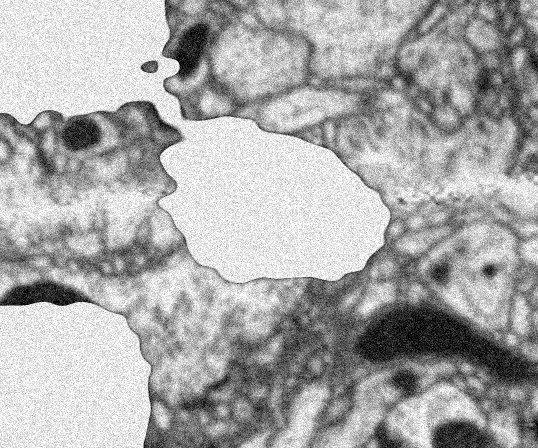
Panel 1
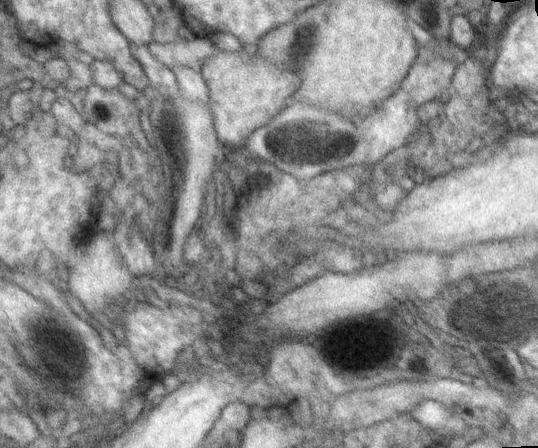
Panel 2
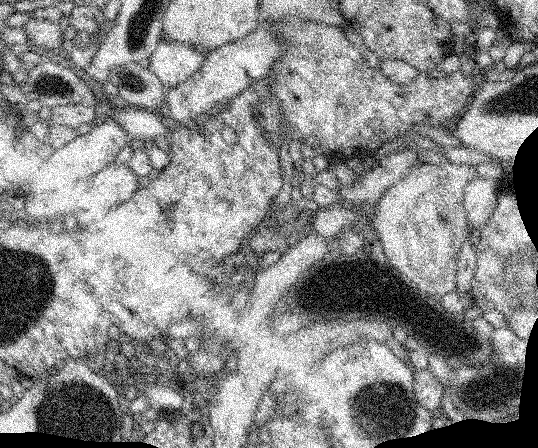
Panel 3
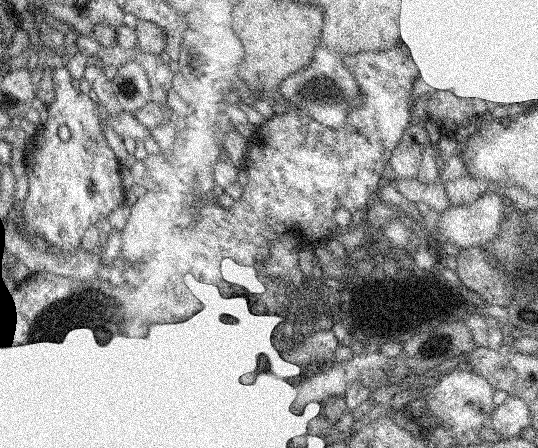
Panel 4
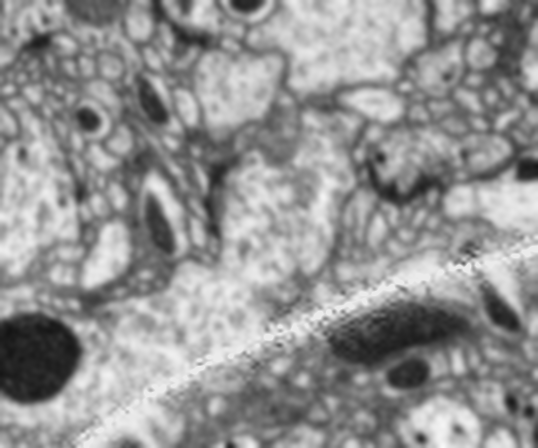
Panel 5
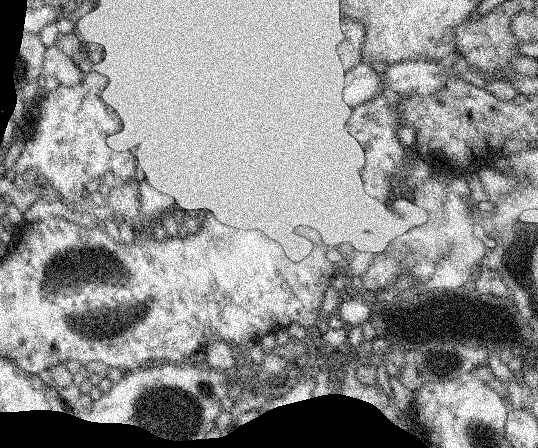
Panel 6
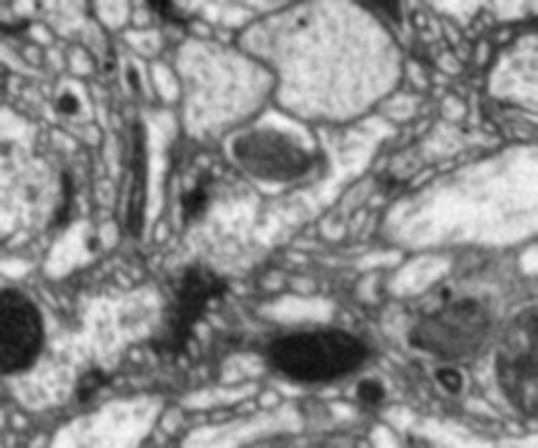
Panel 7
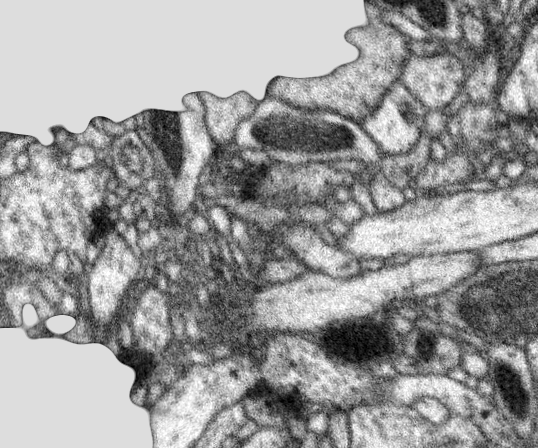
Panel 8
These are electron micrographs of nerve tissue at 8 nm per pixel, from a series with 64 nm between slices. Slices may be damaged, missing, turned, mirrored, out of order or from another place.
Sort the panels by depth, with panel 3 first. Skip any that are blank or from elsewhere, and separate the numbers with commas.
3, 1, 6, 5, 4, 7, 2, 8

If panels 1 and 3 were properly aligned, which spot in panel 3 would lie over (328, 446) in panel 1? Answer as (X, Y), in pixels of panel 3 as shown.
(274, 411)

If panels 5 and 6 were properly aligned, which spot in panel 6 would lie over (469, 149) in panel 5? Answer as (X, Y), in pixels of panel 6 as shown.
(525, 111)

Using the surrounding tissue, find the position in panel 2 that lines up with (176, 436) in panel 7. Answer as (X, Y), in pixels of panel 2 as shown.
(238, 427)

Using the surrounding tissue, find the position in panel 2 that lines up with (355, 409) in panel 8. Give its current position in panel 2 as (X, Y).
(349, 422)

